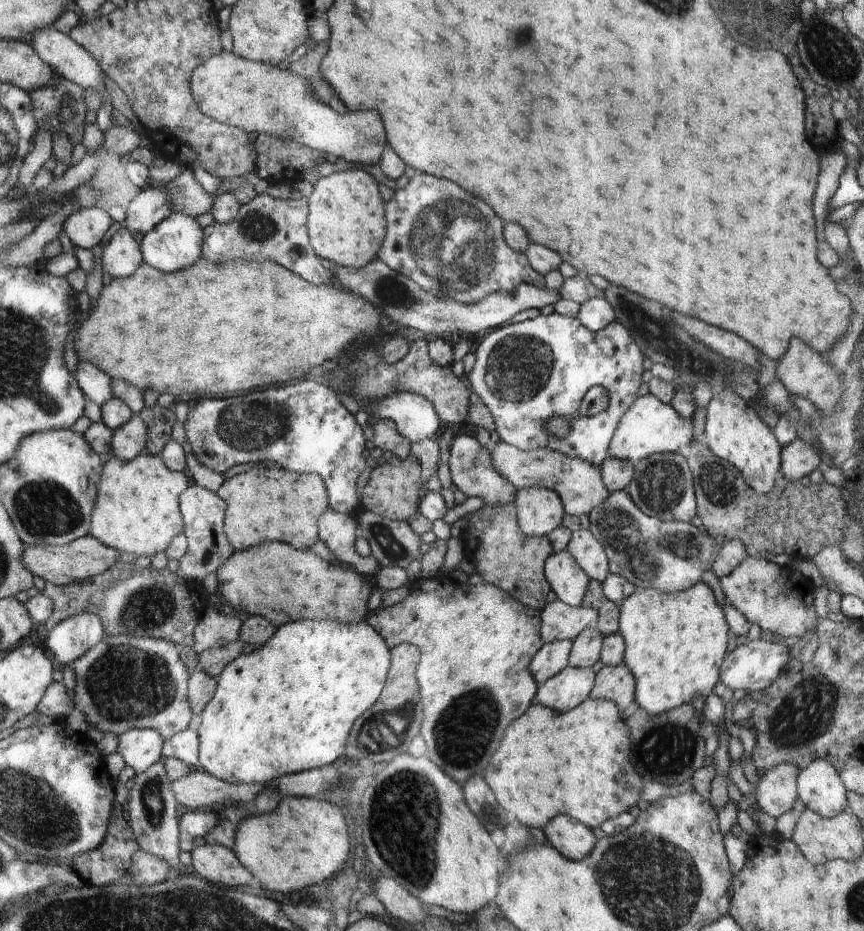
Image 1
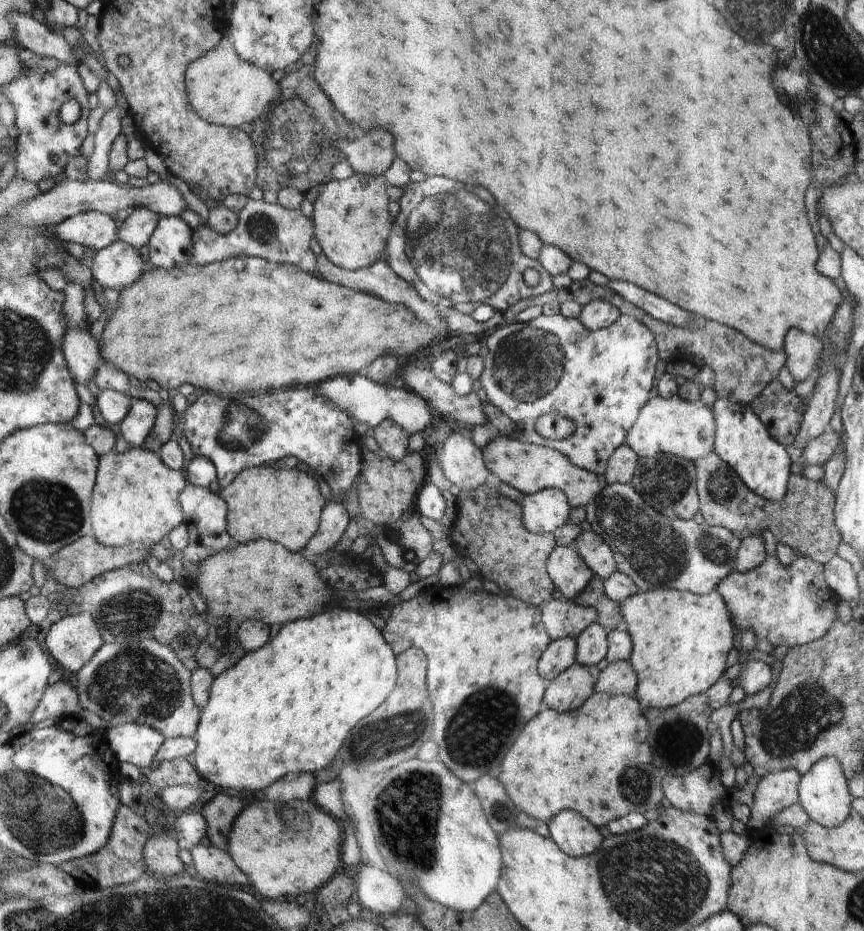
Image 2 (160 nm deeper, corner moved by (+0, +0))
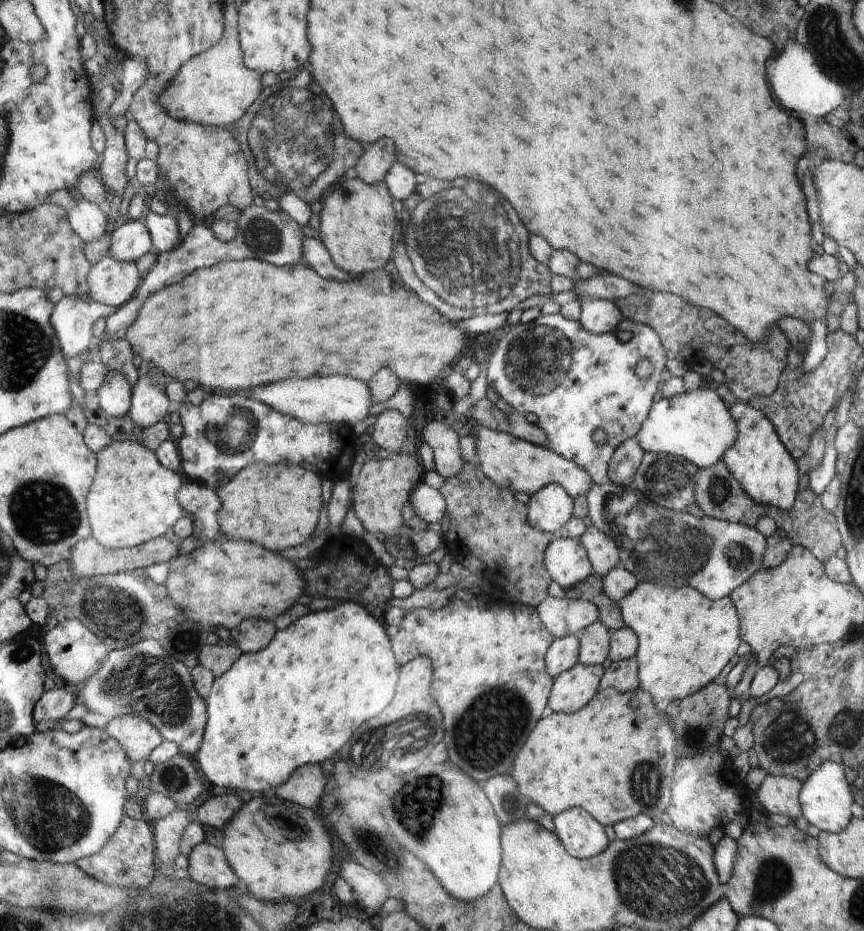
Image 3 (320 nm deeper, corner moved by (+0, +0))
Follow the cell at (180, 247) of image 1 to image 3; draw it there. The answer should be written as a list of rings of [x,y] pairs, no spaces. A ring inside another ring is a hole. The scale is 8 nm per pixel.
[[[149,210],[144,220],[148,234],[151,236],[154,251],[157,254],[174,249],[180,240],[178,224],[174,218],[168,215],[159,215]]]

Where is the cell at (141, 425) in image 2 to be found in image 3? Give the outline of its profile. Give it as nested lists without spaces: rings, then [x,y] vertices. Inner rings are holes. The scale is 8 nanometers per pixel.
[[[150,372],[138,377],[131,391],[132,400],[128,415],[136,426],[146,428],[168,419],[170,399],[165,390],[158,387],[156,378],[152,378]]]

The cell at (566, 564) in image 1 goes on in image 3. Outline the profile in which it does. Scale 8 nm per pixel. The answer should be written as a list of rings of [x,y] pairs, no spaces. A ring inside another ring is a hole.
[[[557,535],[545,550],[544,564],[552,580],[560,584],[563,589],[578,585],[594,572],[591,559],[581,539]]]

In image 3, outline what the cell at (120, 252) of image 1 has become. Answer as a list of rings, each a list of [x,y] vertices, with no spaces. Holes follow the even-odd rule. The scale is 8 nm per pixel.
[[[108,254],[87,274],[89,298],[117,309],[138,292],[140,275],[134,263],[120,262]]]

